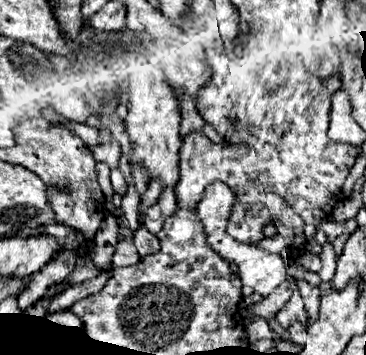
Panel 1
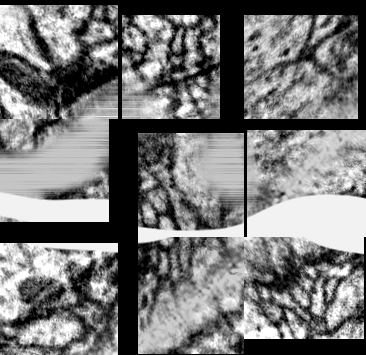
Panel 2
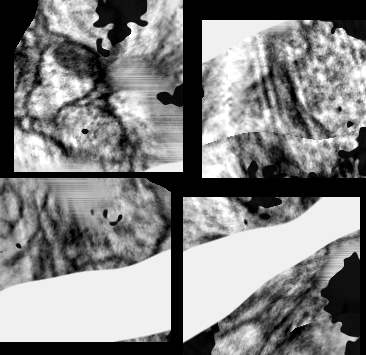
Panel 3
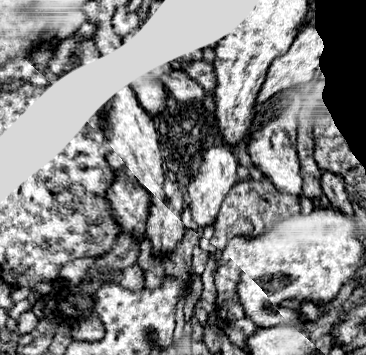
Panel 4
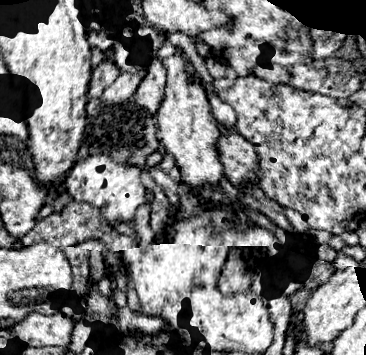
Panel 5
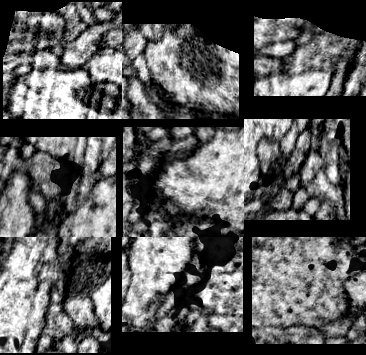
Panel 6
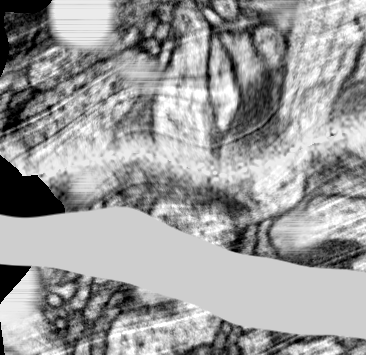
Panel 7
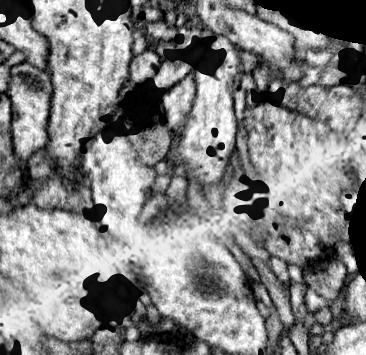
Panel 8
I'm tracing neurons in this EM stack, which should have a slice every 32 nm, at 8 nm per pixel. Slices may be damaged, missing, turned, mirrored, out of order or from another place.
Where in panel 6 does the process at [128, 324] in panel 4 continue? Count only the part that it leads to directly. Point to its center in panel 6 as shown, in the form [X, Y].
[231, 180]

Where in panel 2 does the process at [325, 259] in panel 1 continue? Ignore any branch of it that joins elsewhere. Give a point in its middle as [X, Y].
[318, 303]

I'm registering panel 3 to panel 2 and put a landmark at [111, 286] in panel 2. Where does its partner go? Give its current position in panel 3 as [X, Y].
[305, 284]

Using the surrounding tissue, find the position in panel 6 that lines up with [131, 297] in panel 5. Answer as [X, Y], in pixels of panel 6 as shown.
[199, 139]

